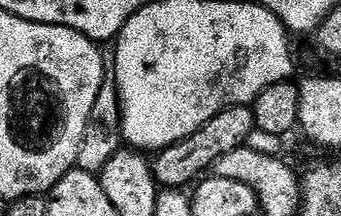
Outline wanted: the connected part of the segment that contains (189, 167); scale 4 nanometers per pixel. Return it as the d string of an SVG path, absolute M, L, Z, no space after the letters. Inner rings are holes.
M242 104L226 108L221 114L209 118L209 122L205 122L205 126L201 126L201 130L197 130L189 138L159 149L151 166L156 184L163 190L186 189L187 183L190 185L204 174L210 173L215 163L225 154L233 154L233 150L244 147L249 134L253 134L255 130L253 107Z

